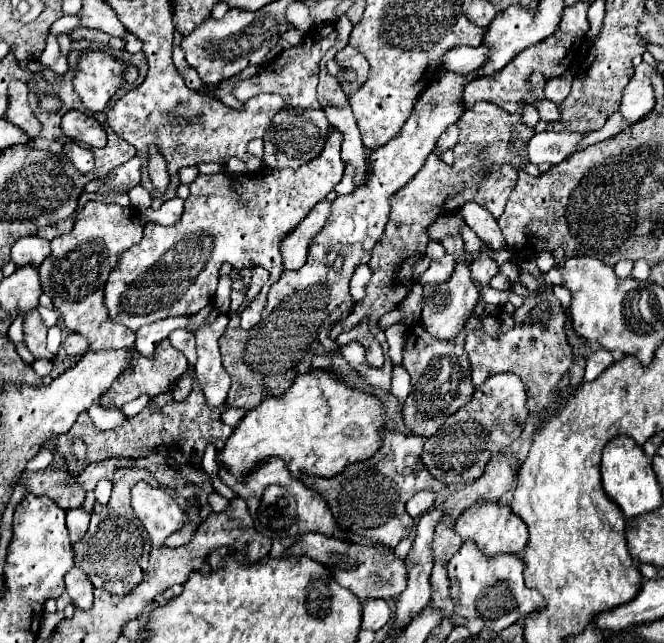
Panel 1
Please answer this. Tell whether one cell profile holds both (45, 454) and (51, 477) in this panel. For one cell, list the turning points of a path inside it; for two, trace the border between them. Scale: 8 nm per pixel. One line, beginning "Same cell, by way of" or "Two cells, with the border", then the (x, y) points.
Two cells, with the border (24, 473), (32, 474), (32, 472), (40, 472), (42, 470), (45, 470), (49, 465), (53, 465)

